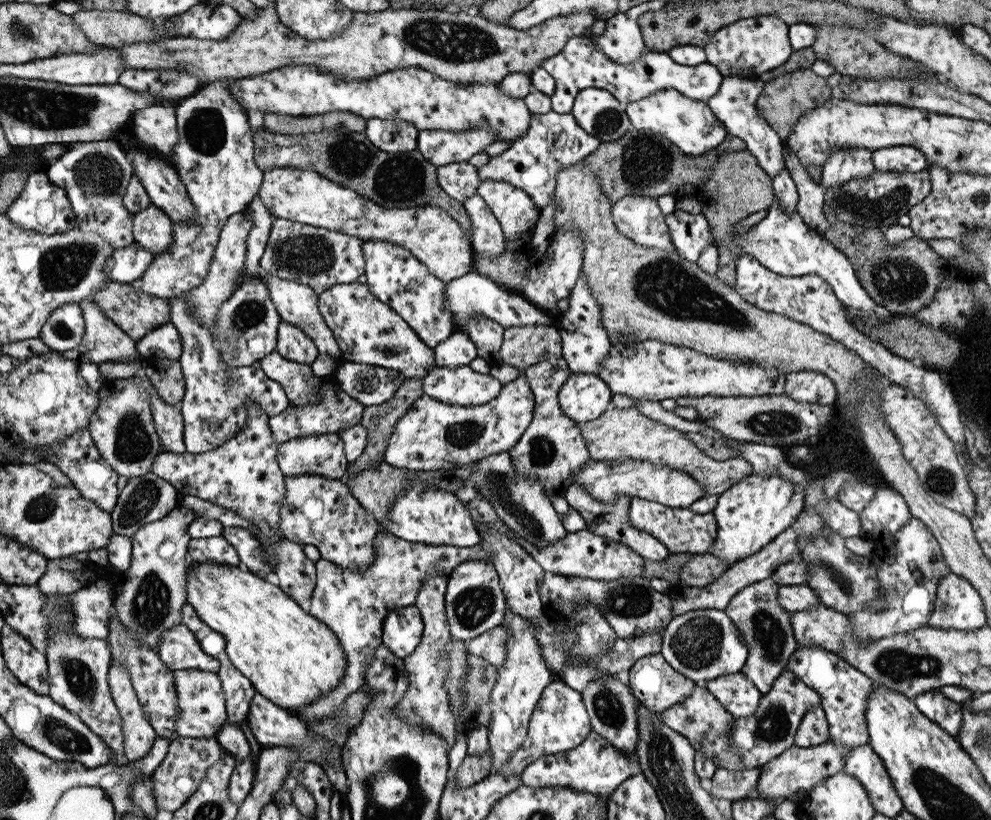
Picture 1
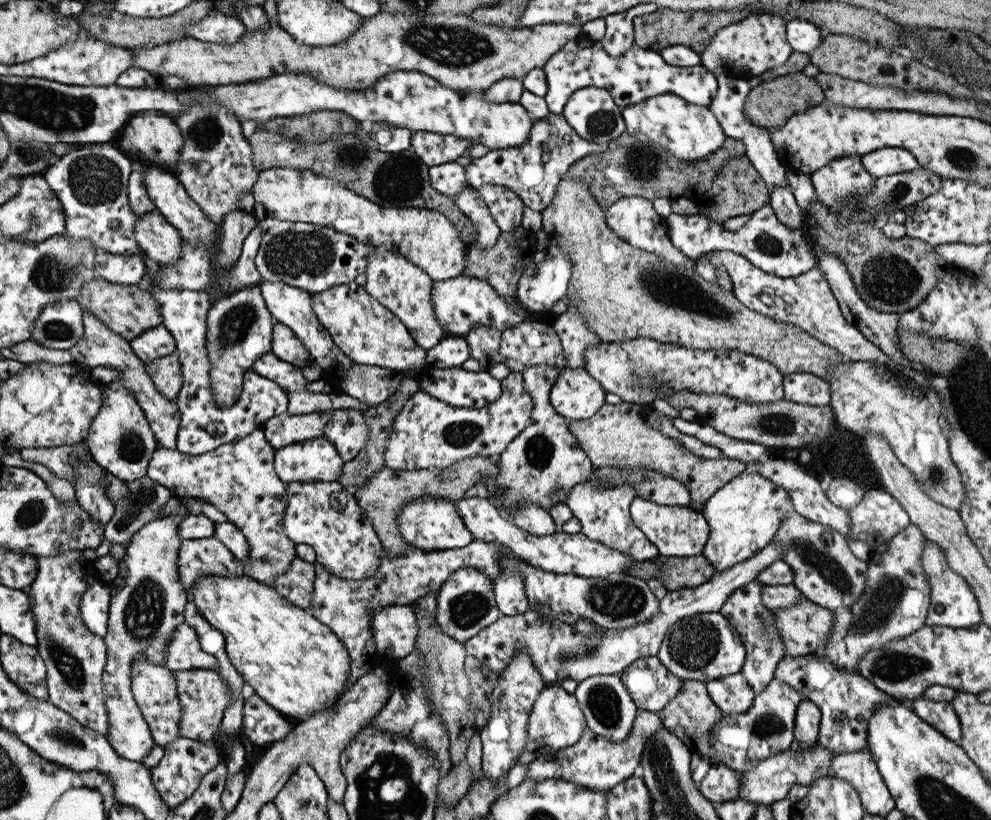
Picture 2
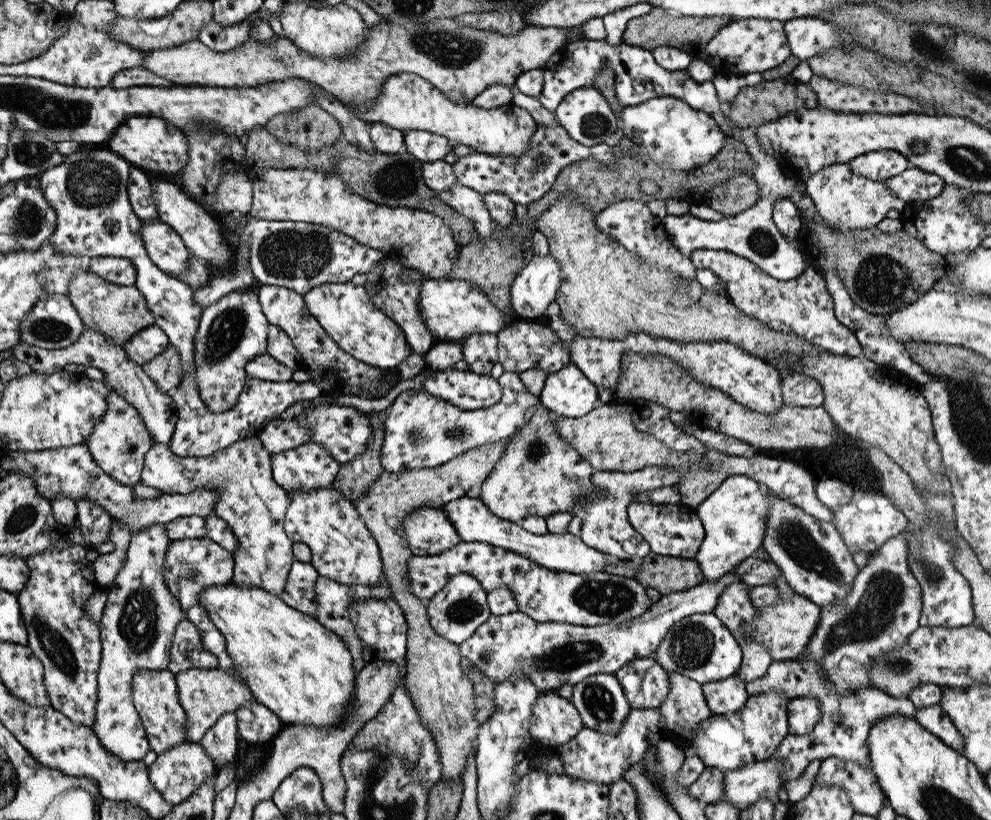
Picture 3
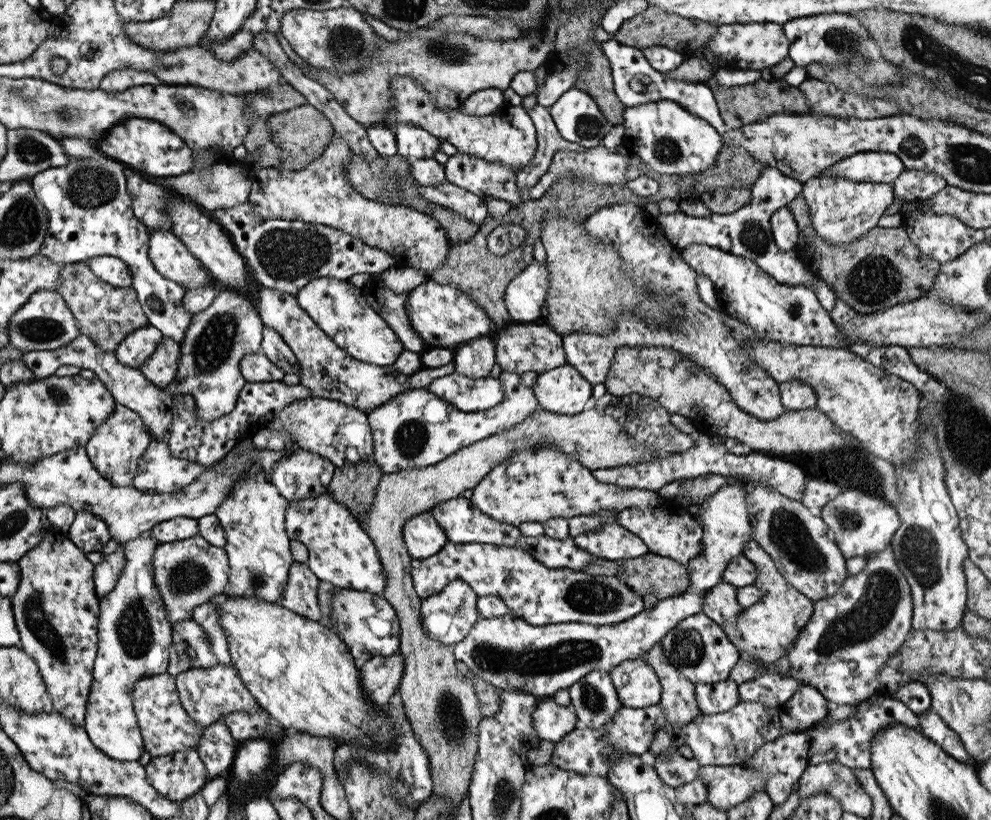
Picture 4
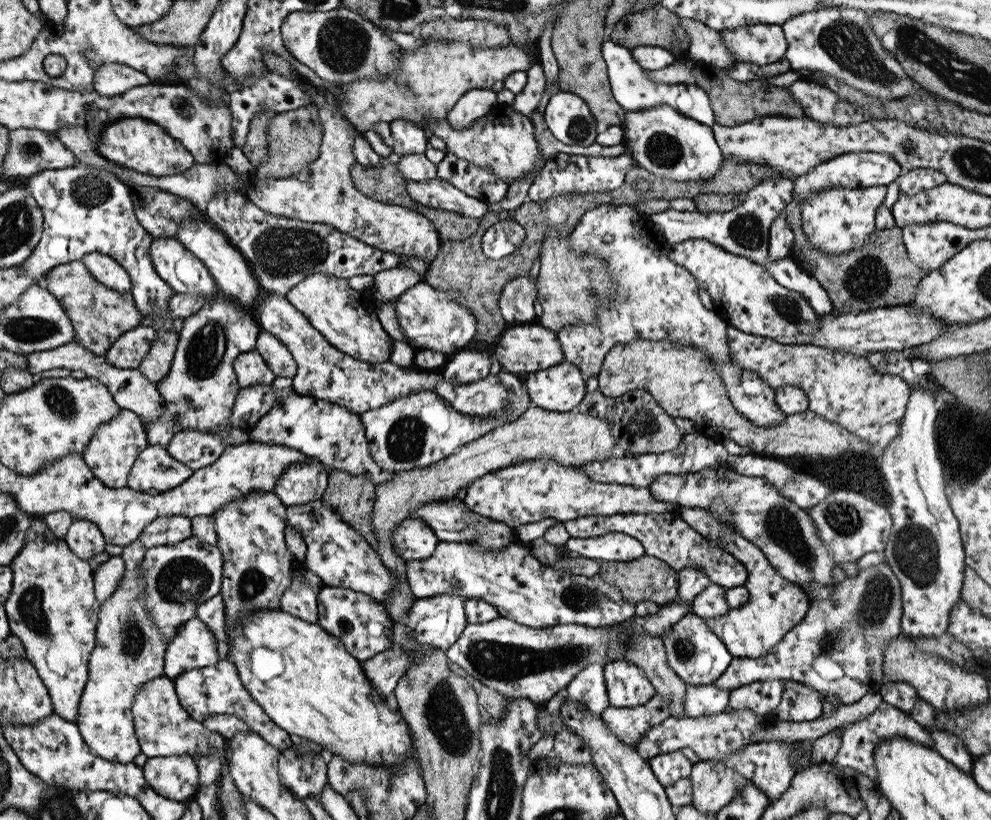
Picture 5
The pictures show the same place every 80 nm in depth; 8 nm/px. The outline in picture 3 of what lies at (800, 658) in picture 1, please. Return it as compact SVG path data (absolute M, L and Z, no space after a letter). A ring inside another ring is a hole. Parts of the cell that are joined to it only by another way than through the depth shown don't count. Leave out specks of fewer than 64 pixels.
M787 659L786 661L774 661L770 664L764 678L746 682L746 693L751 696L776 691L780 695L786 695L788 699L810 696L810 698L820 702L821 716L818 718L814 730L806 736L788 733L784 742L778 745L767 758L779 760L785 766L785 771L782 772L784 787L778 792L778 801L784 803L788 801L785 783L800 777L812 760L823 760L834 756L842 760L859 762L859 764L869 764L868 736L870 729L882 718L888 718L895 714L901 714L906 718L915 718L916 716L917 709L910 700L894 698L875 687L860 689L860 691L850 695L838 695L836 685L826 681L826 678L828 675L822 671L820 664Z

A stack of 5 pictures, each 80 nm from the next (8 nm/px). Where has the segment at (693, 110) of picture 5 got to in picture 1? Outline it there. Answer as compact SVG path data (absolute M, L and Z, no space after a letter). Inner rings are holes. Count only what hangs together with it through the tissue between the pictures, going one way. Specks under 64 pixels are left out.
M575 36L567 40L566 46L558 54L541 62L541 67L554 77L554 94L550 96L551 110L558 114L570 113L578 92L592 87L607 90L618 102L625 105L665 88L674 88L688 98L709 102L718 92L724 78L711 64L684 66L674 62L667 52L648 51L634 62L620 64L610 60L598 47L590 45L590 39L586 36Z

